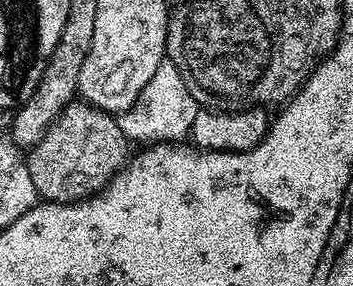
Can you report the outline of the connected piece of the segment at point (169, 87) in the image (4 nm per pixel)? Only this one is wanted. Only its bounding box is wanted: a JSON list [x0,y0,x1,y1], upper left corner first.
[117,59,200,143]

